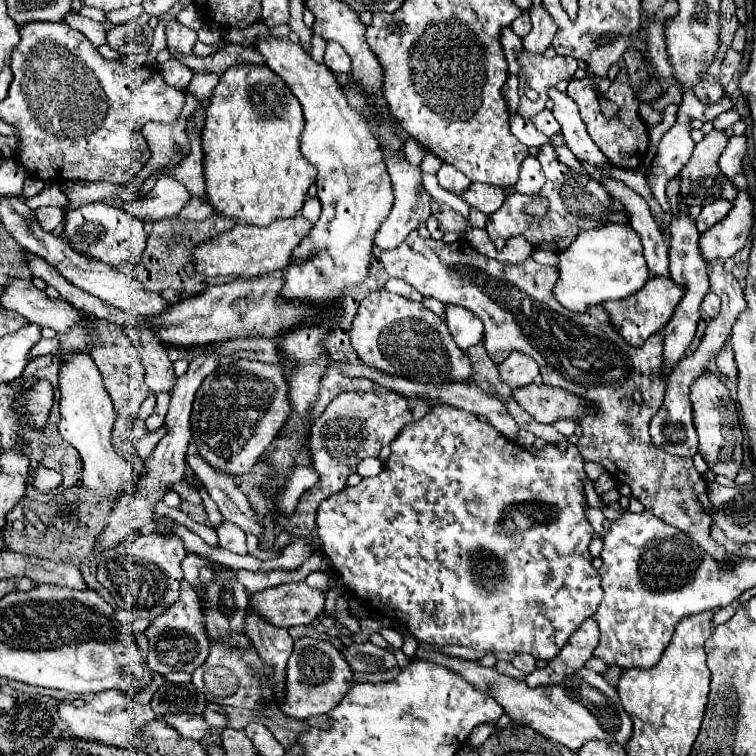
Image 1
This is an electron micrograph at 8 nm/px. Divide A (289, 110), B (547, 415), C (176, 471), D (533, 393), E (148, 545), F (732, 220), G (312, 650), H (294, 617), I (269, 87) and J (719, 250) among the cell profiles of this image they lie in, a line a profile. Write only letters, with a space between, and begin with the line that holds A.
A I
B D
C
E
F J
G
H

